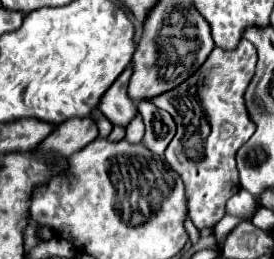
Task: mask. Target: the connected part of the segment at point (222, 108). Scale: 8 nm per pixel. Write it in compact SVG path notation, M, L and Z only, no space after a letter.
M241 40L235 50L213 48L213 52L209 54L207 62L187 82L183 82L175 90L165 92L165 94L161 94L161 96L151 100L157 108L167 110L175 118L175 122L177 122L177 134L171 140L171 144L167 146L163 156L165 156L167 164L181 176L181 180L185 184L189 218L193 220L193 224L199 230L213 228L225 216L225 202L233 194L237 194L239 188L241 188L239 186L237 168L235 168L235 152L255 132L255 124L249 120L249 114L247 114L245 104L243 104L243 92L245 92L249 80L253 78L255 62L257 62L255 46L251 42L247 42L247 40Z

